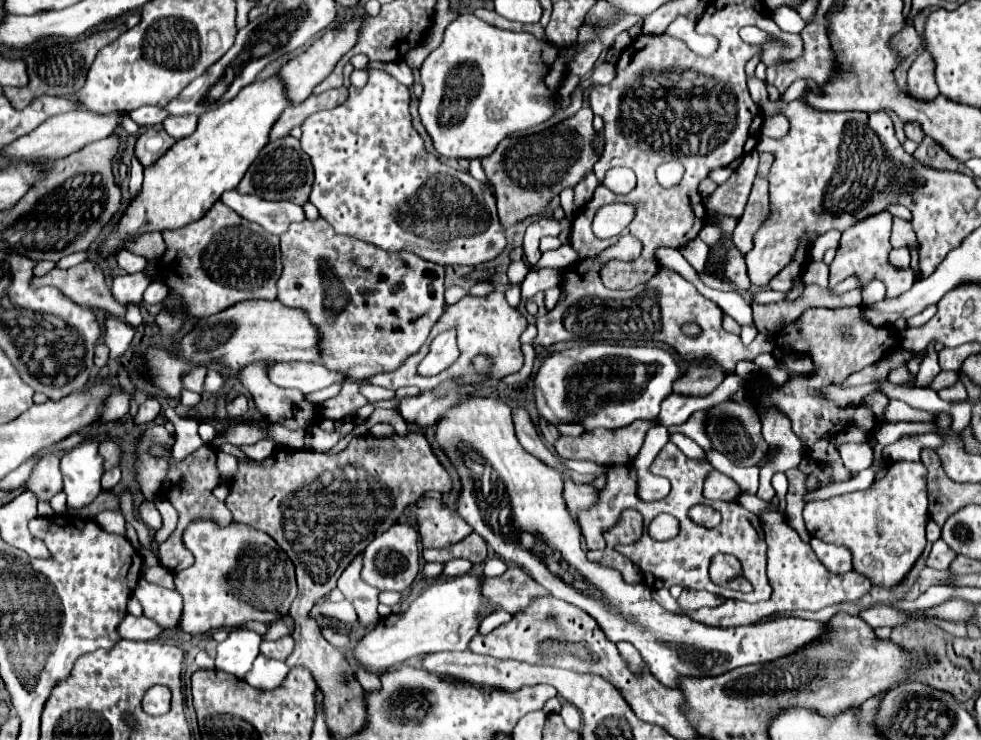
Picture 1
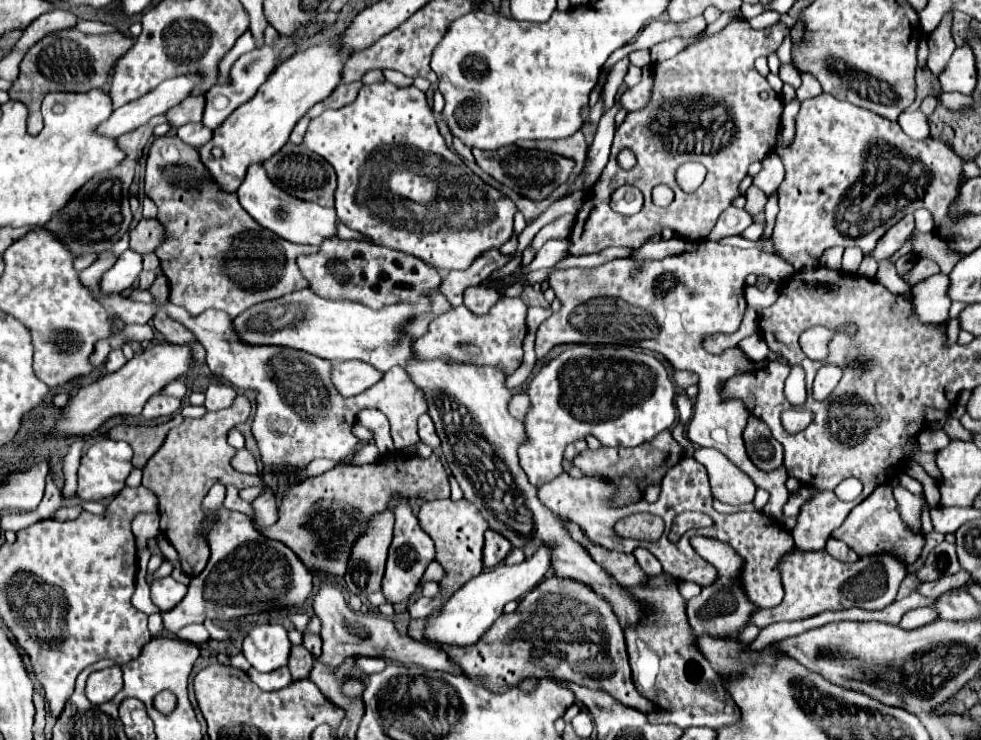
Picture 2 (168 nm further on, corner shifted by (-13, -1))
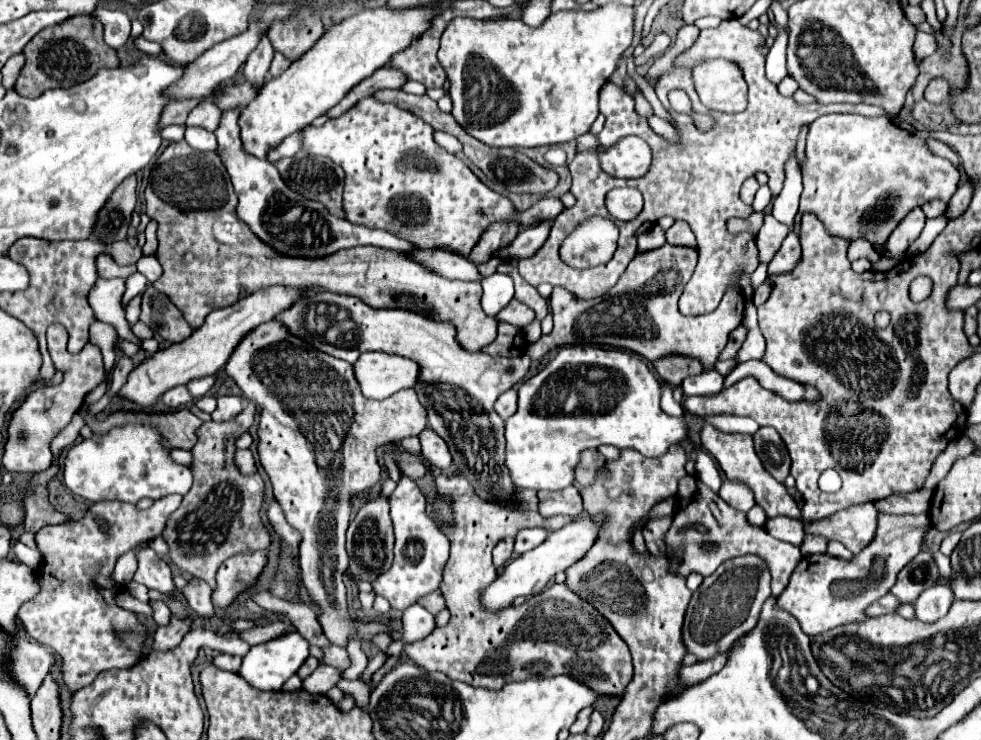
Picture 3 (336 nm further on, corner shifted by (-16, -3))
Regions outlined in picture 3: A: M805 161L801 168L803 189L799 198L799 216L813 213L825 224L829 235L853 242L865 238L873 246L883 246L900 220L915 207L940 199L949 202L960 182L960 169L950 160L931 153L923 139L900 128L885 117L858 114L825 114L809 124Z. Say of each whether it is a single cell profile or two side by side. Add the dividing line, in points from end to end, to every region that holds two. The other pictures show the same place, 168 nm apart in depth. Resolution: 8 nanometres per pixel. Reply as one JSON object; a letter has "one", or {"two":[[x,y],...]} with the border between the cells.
{"A":"one"}

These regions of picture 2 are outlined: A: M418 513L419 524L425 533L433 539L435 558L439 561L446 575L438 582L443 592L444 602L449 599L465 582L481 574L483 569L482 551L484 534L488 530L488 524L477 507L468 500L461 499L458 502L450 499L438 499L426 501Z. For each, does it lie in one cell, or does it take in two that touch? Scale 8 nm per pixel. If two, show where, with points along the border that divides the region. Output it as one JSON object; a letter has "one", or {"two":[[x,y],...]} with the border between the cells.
{"A":"one"}

